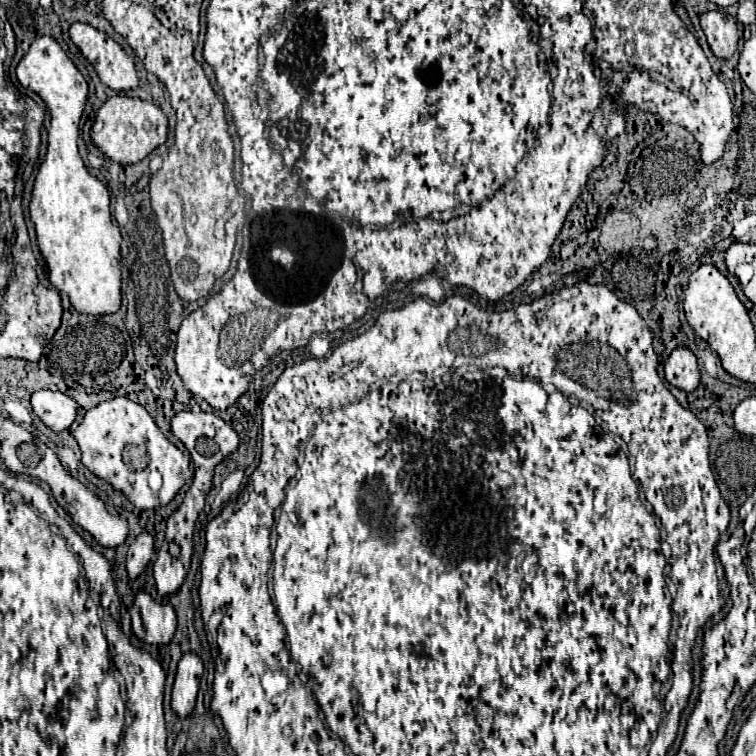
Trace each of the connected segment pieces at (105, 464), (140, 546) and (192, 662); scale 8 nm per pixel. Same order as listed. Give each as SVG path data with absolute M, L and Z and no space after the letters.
M113 397L89 409L81 425L73 431L73 437L83 453L83 465L121 491L141 511L167 505L191 477L189 457L165 439L153 417L141 405L127 397Z
M141 533L129 545L129 551L127 551L127 575L131 579L137 579L145 571L151 557L153 557L153 537L149 533Z
M185 653L177 665L173 697L171 697L171 707L177 717L185 719L187 715L193 713L201 675L203 675L201 659L195 653Z

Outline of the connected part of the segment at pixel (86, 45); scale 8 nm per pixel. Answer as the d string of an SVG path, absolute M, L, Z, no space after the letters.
M73 23L69 37L79 47L83 57L95 67L101 83L109 89L129 91L139 85L135 63L111 37L99 33L87 23Z

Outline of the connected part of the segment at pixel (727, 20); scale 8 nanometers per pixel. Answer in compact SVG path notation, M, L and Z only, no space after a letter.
M707 11L701 15L701 27L707 35L707 43L711 51L721 57L729 59L739 43L739 33L735 19L723 11Z

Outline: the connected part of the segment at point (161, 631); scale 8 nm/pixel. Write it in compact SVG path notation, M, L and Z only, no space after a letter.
M141 591L131 607L133 635L149 645L167 645L177 627L175 611L169 603L157 603L149 593Z

